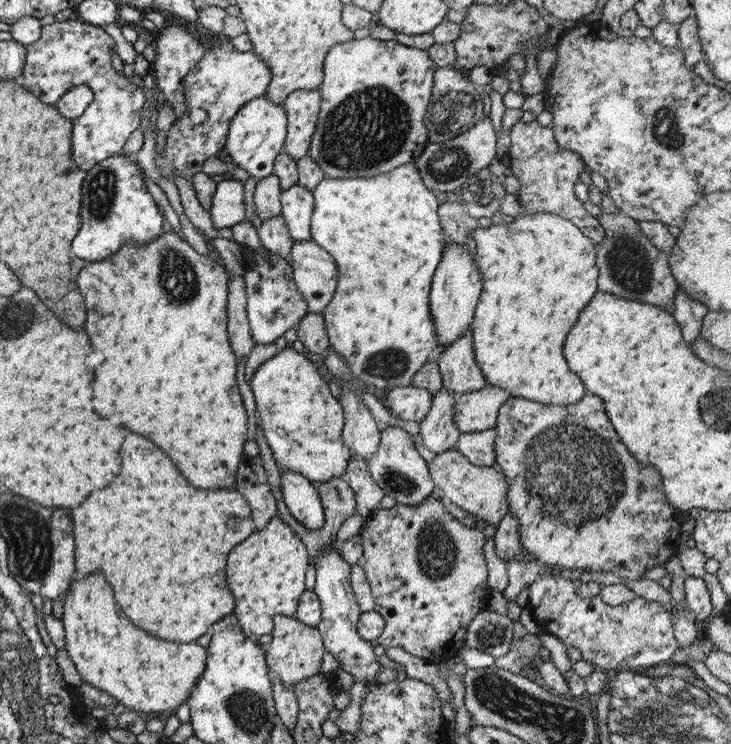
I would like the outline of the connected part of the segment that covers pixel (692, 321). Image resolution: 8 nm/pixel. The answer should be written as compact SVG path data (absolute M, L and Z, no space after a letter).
M676 290L672 316L681 328L683 340L685 340L687 346L691 347L693 338L700 333L701 318L705 316L708 310L703 304L699 304L697 300L693 302L693 300L687 300L687 298L689 298L687 294L683 294L681 290Z

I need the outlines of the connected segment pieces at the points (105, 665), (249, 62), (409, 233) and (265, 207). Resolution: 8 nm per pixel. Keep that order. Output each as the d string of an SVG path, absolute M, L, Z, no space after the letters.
M91 572L87 576L75 573L73 579L69 580L67 592L62 597L60 622L64 630L64 649L83 682L103 690L127 711L163 718L173 714L178 706L190 698L191 688L195 686L205 666L206 650L198 642L167 642L155 636L151 638L145 632L137 630L119 612L119 606L111 598L111 588L97 572Z
M219 35L219 42L215 41L205 48L203 51L203 58L199 59L195 65L193 65L182 79L183 84L183 98L187 102L187 111L192 108L201 108L207 115L207 120L203 120L200 124L194 124L188 117L187 112L183 116L179 117L179 120L175 119L171 123L169 131L166 133L166 140L163 142L163 148L159 149L155 154L153 160L155 160L155 166L159 168L159 176L173 182L171 172L175 170L177 176L181 176L183 180L187 180L187 184L192 184L191 178L195 172L201 172L201 166L203 162L210 156L217 152L221 152L225 141L227 140L227 133L229 123L232 117L235 116L237 110L244 104L247 104L251 99L257 98L264 94L267 89L267 83L269 83L270 75L267 64L259 58L255 53L251 51L239 52L233 48L229 39L223 38Z
M413 162L397 166L389 172L369 177L369 178L327 178L321 179L312 190L313 208L310 217L310 239L319 244L325 252L331 254L333 262L337 264L339 270L339 280L337 280L337 288L335 288L331 300L327 303L323 312L323 320L325 322L325 330L327 330L327 338L329 347L333 352L337 352L347 364L347 370L353 378L357 378L364 385L373 386L373 388L382 388L383 390L392 389L393 387L404 387L411 384L411 378L423 364L429 360L431 352L435 350L435 326L433 326L433 318L429 318L429 302L427 302L427 294L429 294L429 284L431 278L435 274L435 268L443 256L443 246L445 246L444 234L442 227L438 224L437 216L437 200L435 192L423 186L421 176L415 168Z
M275 174L257 181L253 192L253 206L261 221L277 217L280 214L279 197L281 197L281 186L279 186L279 178Z

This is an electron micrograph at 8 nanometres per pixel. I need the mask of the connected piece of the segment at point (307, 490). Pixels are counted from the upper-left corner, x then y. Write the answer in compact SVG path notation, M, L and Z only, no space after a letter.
M279 467L281 498L289 514L303 525L305 530L319 530L323 526L323 510L316 486L303 476Z

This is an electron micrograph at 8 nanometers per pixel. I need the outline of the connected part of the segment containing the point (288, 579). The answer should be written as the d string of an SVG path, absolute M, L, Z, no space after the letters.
M278 516L270 518L261 530L253 530L227 554L227 588L235 600L231 613L245 636L255 639L269 634L276 614L294 616L304 591L303 575L307 566L305 546Z

